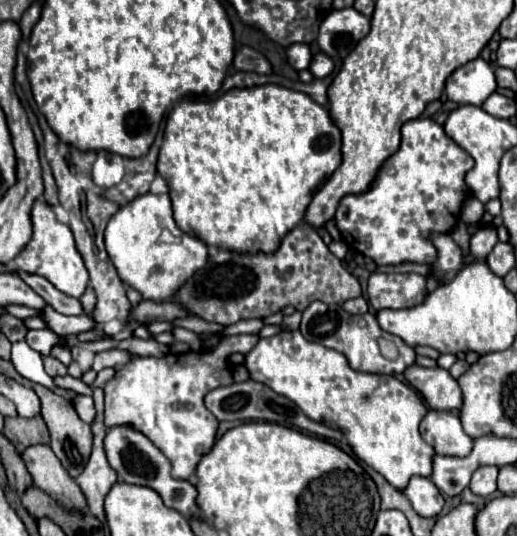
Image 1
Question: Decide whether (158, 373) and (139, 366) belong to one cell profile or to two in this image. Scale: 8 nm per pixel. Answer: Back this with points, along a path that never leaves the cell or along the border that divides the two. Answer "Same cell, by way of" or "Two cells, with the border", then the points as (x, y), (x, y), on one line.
Same cell, by way of (149, 373)

